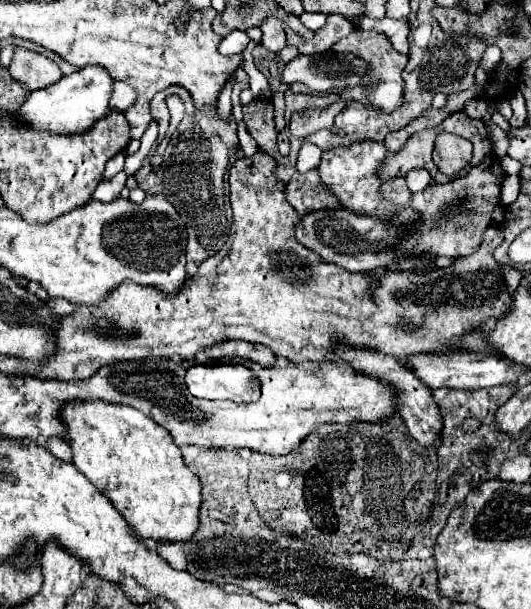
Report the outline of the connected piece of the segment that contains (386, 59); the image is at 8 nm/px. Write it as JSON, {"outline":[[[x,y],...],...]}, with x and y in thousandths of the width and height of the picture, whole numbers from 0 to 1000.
{"outline":[[[667,48],[655,61],[640,64],[625,84],[640,84],[640,87],[663,87],[670,94],[682,94],[685,100],[697,103],[697,120],[685,126],[685,133],[678,136],[678,169],[701,179],[716,179],[723,186],[738,186],[742,179],[750,179],[757,172],[757,153],[761,153],[761,133],[757,133],[757,117],[761,107],[768,100],[765,90],[750,87],[734,64],[712,51],[682,51],[682,48]]]}

